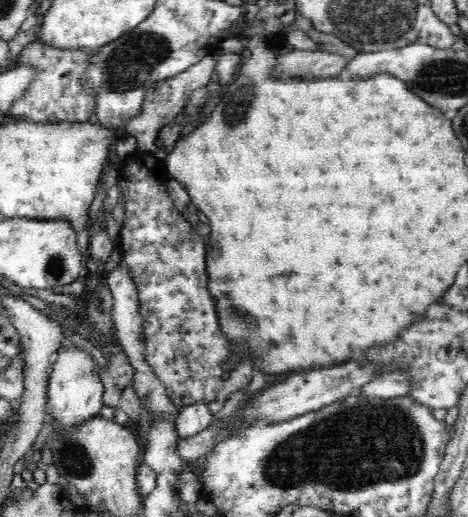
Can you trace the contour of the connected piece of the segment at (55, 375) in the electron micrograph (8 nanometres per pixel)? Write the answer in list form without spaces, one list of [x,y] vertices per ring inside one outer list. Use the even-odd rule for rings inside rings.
[[[64,346],[56,354],[56,362],[50,366],[50,388],[48,388],[48,402],[50,412],[56,414],[58,422],[64,426],[74,426],[76,422],[82,422],[86,418],[92,418],[94,414],[104,408],[104,382],[98,376],[98,364],[94,358],[78,350],[76,346]]]

